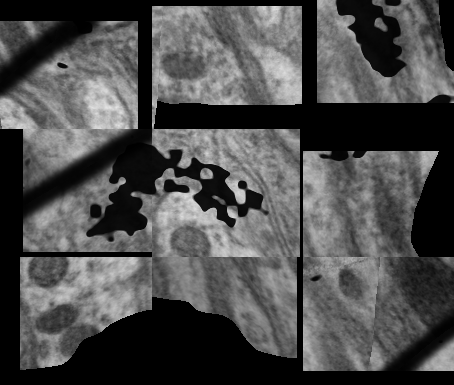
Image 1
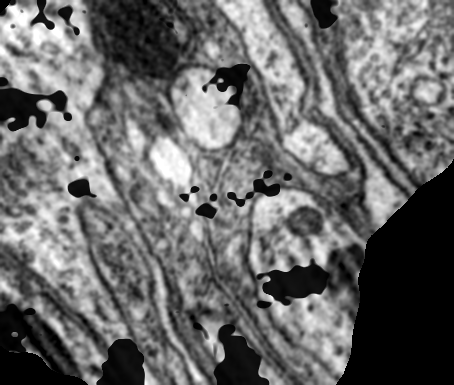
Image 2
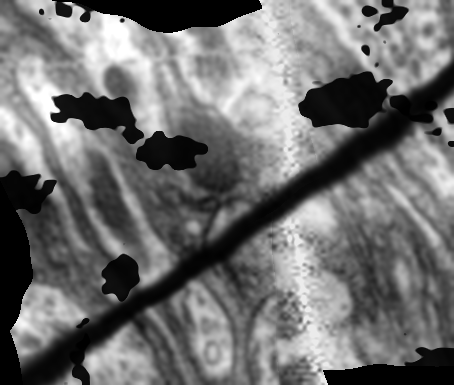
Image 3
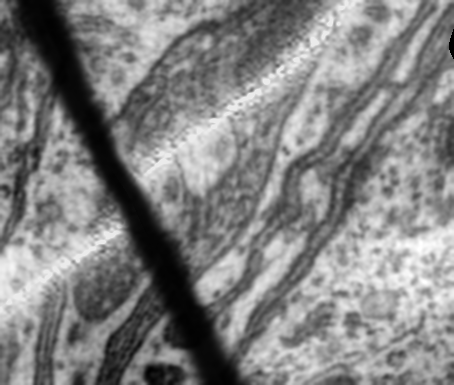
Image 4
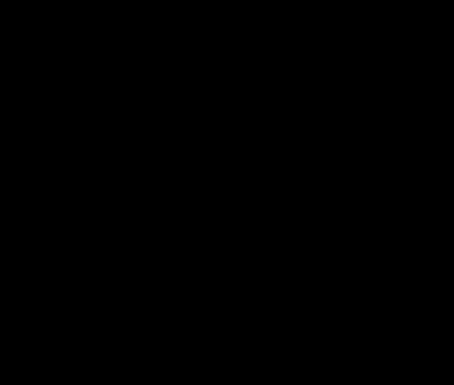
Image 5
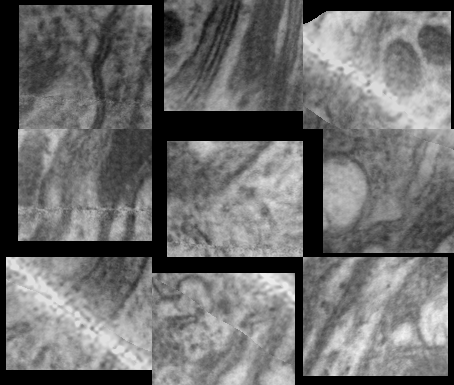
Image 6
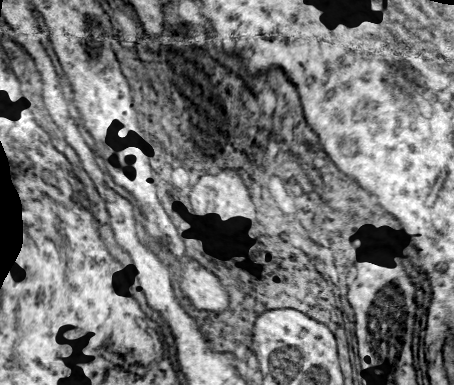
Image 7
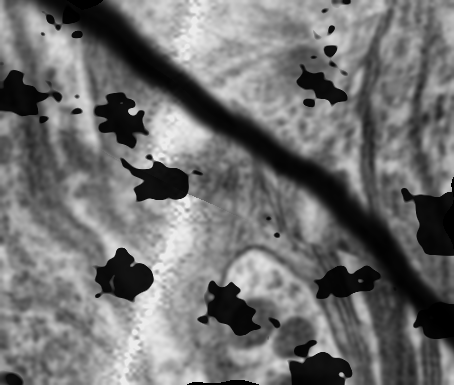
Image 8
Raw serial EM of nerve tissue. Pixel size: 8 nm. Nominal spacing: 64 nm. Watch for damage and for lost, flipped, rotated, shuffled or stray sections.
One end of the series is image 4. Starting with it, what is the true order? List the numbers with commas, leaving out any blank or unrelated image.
4, 7, 8, 6, 2, 1, 3

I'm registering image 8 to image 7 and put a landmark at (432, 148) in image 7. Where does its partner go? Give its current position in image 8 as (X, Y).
(322, 121)

